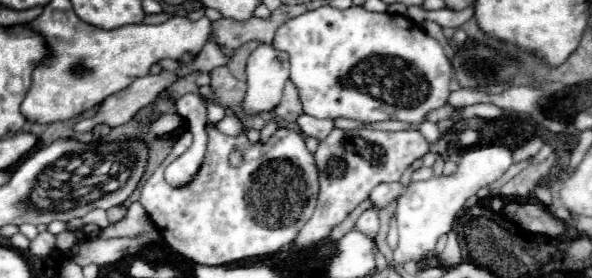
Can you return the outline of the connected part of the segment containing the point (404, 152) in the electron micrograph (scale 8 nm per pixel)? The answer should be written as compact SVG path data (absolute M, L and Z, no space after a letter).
M334 128L314 152L320 170L318 206L312 218L304 224L294 240L294 248L306 250L326 240L334 226L338 226L360 202L364 202L372 188L382 182L396 182L404 170L428 152L428 142L420 132L382 132L382 130L338 130Z

